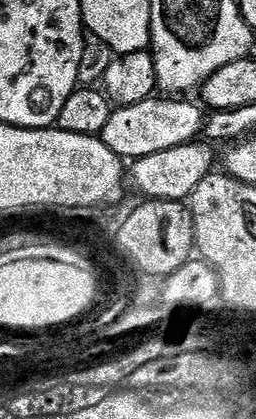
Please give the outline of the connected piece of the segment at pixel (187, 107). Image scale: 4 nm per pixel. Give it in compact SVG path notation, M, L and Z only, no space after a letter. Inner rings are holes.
M154 97L139 101L139 105L118 107L111 113L100 138L123 161L151 157L151 153L163 153L163 149L175 149L175 145L187 145L202 134L205 115L202 108L188 103L185 97Z

